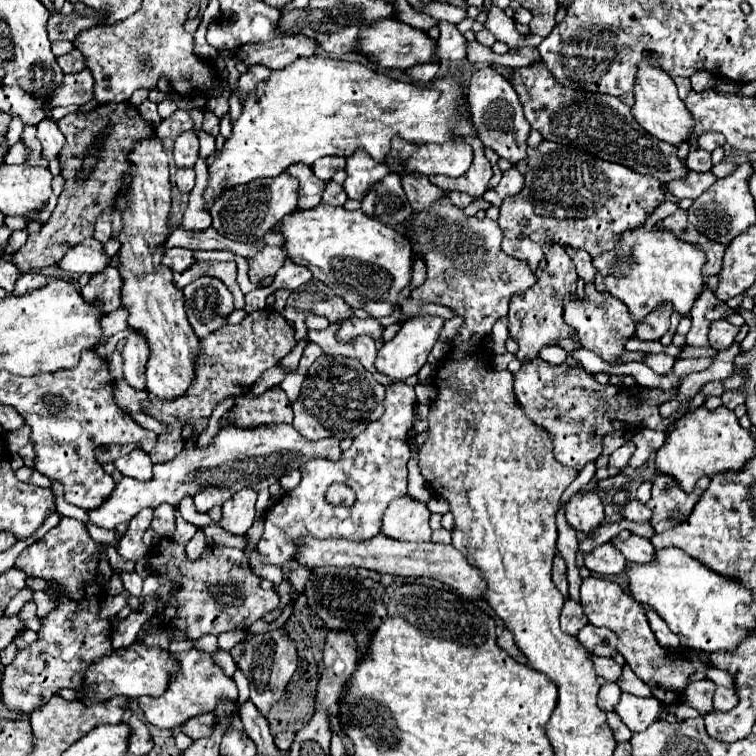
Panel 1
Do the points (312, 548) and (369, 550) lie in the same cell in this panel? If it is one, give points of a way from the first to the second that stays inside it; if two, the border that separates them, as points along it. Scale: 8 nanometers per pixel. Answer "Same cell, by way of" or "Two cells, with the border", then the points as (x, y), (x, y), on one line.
Same cell, by way of (362, 552)

